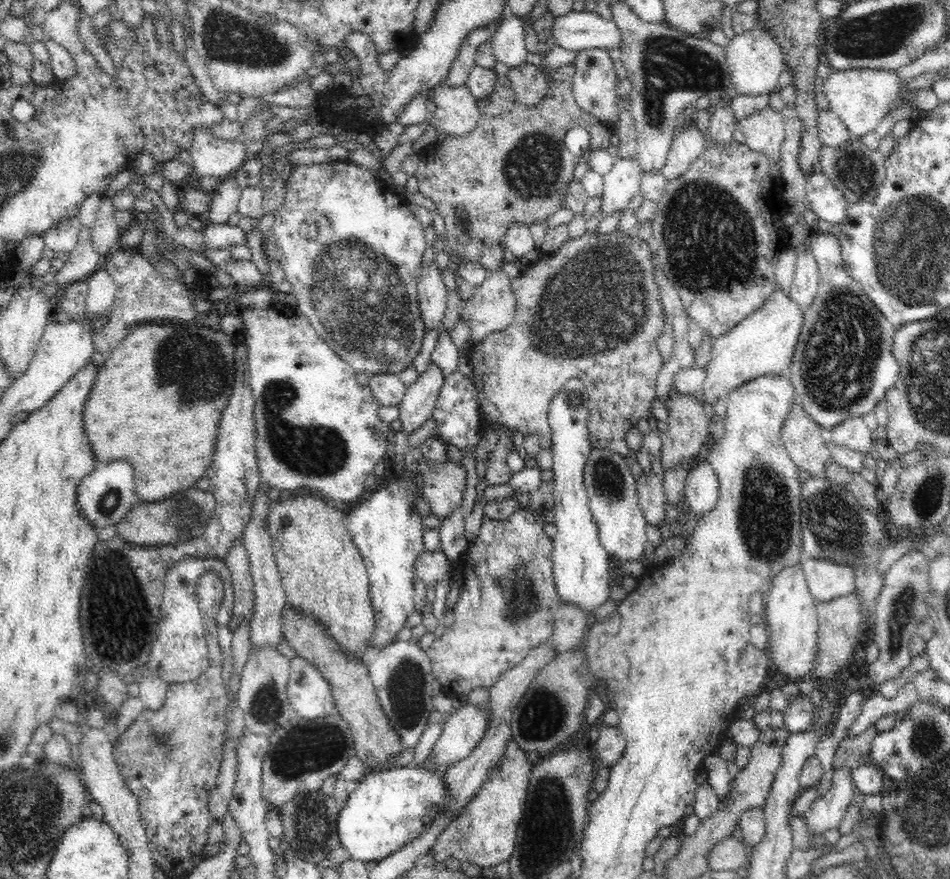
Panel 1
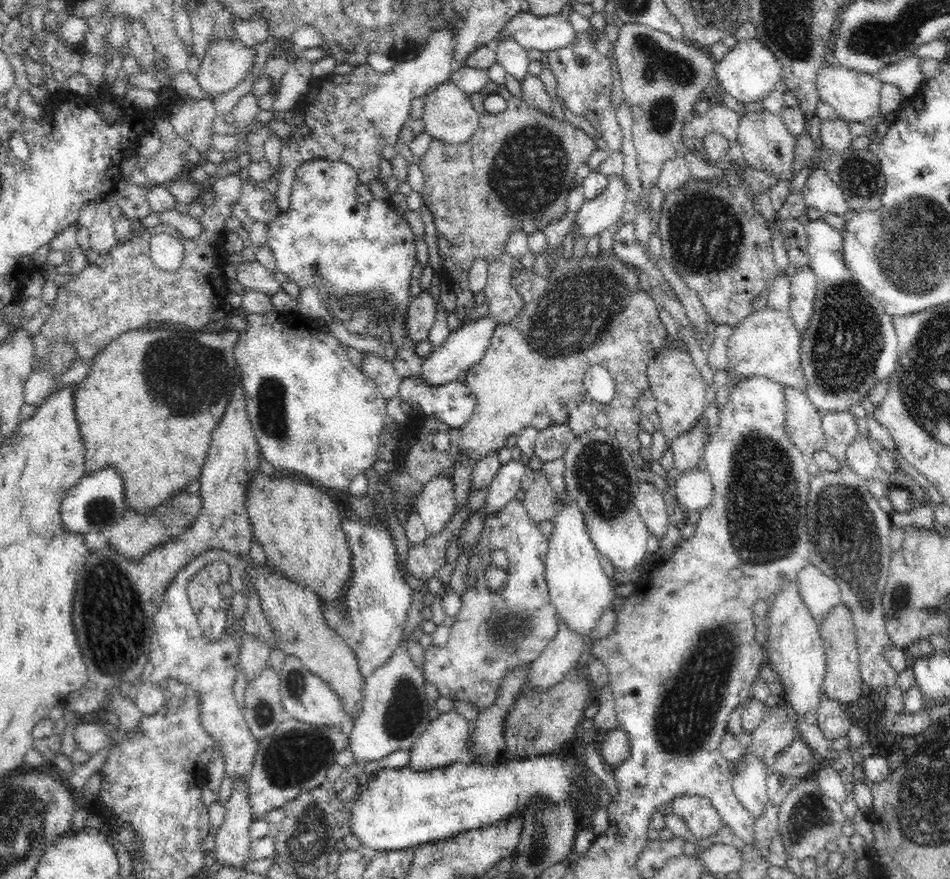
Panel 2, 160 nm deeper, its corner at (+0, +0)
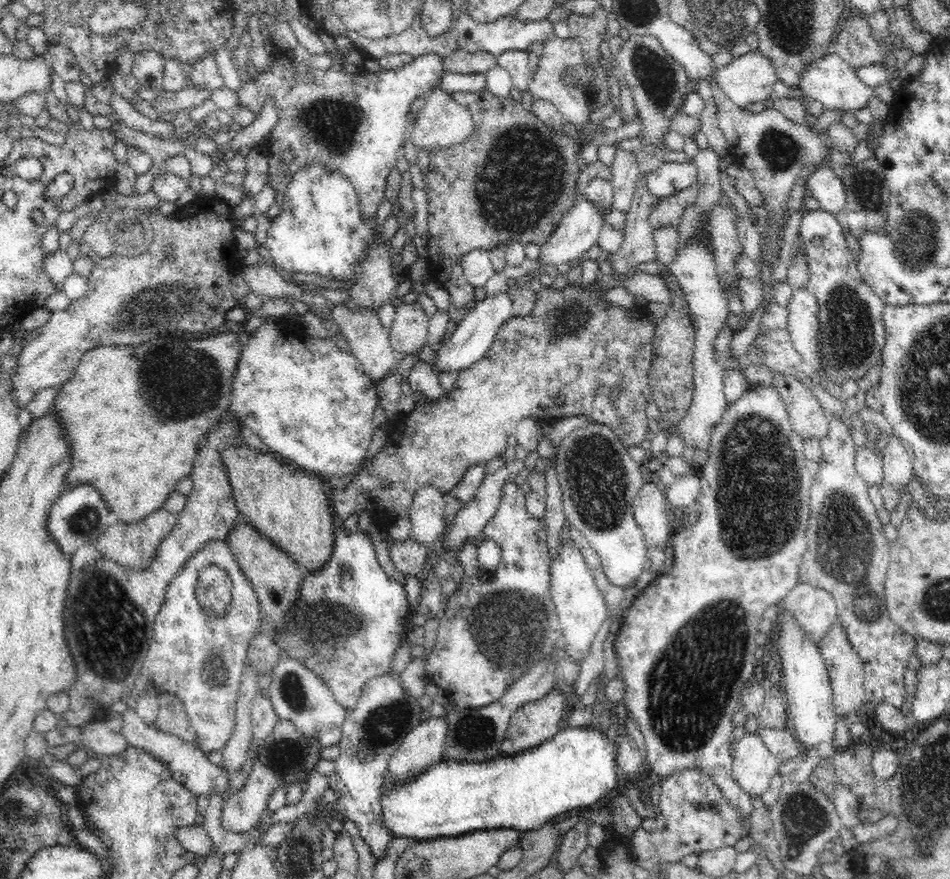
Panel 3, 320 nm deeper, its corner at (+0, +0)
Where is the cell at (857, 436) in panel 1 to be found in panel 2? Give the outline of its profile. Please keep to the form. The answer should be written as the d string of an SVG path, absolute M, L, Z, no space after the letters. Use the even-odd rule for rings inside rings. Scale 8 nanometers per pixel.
M830 411L821 416L821 425L825 432L826 448L830 455L838 460L839 469L825 470L810 477L809 501L807 502L807 527L810 545L810 563L819 568L826 576L833 578L841 590L842 604L845 604L852 613L856 637L858 638L859 663L861 678L878 697L880 686L892 687L896 685L899 673L892 668L884 657L884 651L892 649L890 635L886 633L883 609L883 592L887 583L891 565L889 534L893 527L890 517L878 503L878 500L867 488L868 481L857 476L850 465L846 464L846 454L854 437L858 434L855 416L851 411Z

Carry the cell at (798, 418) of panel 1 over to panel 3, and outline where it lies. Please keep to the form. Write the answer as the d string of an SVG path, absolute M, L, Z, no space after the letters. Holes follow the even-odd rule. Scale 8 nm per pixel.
M775 373L771 384L780 395L788 411L792 428L803 441L808 438L820 440L829 431L828 416L812 389L808 389L794 375Z

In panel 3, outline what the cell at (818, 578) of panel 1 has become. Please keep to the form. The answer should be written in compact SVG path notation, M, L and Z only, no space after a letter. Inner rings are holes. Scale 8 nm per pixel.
M798 583L783 598L782 606L795 615L798 622L805 625L814 645L821 645L822 638L838 620L834 597L826 590Z

